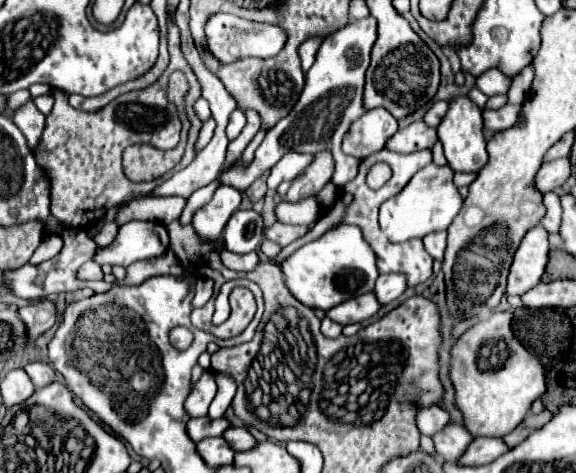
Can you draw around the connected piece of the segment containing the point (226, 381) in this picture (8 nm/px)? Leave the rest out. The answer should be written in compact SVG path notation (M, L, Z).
M215 373L215 379L217 379L219 391L217 391L217 395L215 395L215 399L213 399L211 407L209 407L209 417L211 419L223 417L225 411L227 411L227 407L231 405L233 395L235 395L235 381L231 377L227 377L227 375L221 377L221 375Z

